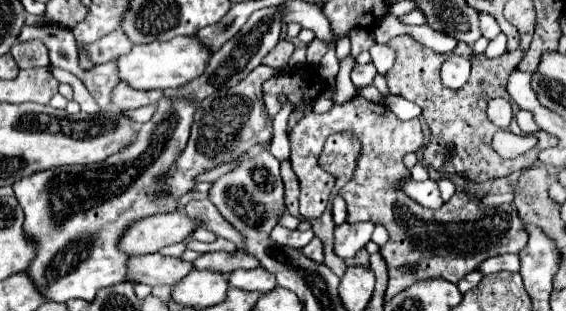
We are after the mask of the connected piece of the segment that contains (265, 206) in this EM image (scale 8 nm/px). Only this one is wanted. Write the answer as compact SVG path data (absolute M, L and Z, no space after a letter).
M259 152L257 156L241 156L241 166L231 174L219 178L209 192L209 200L217 206L227 222L231 222L247 240L245 250L251 254L253 248L269 248L269 232L287 212L285 208L285 186L279 174L279 160L269 152Z

